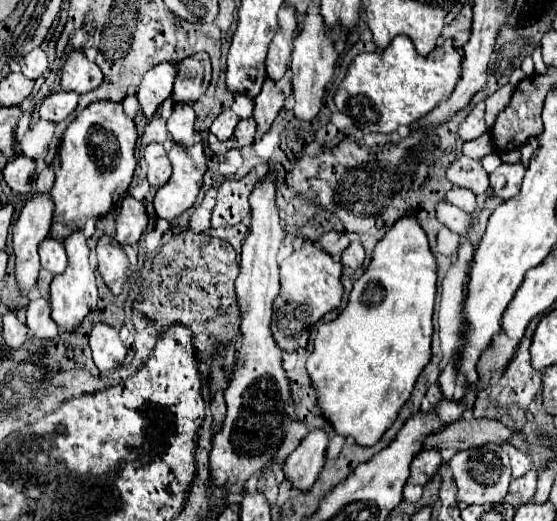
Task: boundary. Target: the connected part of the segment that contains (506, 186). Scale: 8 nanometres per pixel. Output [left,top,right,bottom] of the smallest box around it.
[489,161,525,201]

